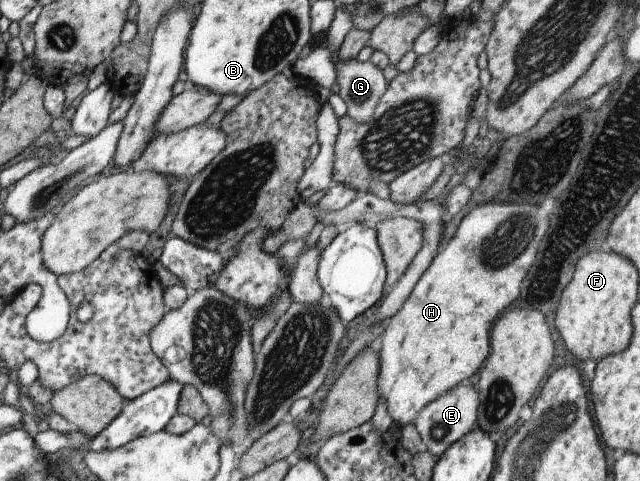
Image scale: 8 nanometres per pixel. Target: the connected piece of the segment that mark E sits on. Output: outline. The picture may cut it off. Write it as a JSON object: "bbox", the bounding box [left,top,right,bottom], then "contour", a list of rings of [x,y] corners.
{"bbox":[412,381,478,460],"contour":[[[468,381],[463,382],[463,384],[457,383],[457,386],[452,386],[449,391],[443,392],[442,395],[436,396],[427,404],[424,404],[412,420],[415,430],[419,433],[421,447],[429,451],[437,460],[438,456],[452,442],[477,426],[478,406],[478,392],[476,387]]]}

